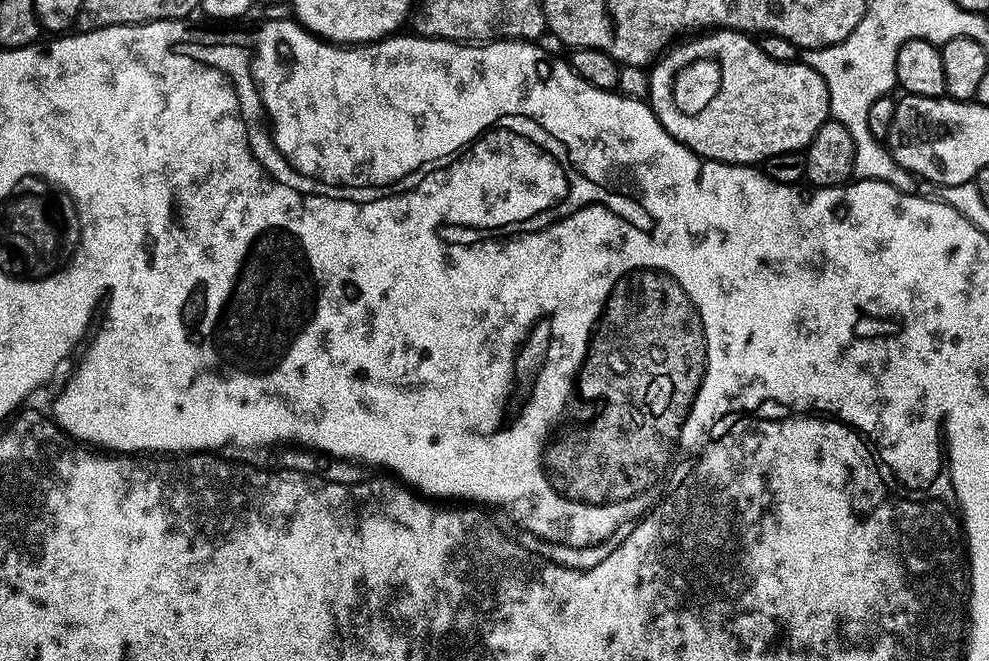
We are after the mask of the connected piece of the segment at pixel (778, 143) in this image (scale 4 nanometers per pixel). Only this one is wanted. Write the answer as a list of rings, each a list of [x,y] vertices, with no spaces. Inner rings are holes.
[[[712,30],[688,39],[692,38],[685,44],[673,43],[651,65],[648,77],[647,103],[660,125],[679,144],[685,144],[703,159],[745,166],[759,165],[774,154],[807,149],[814,134],[830,118],[826,82],[809,64],[783,64],[766,58],[751,35],[735,30]]]

